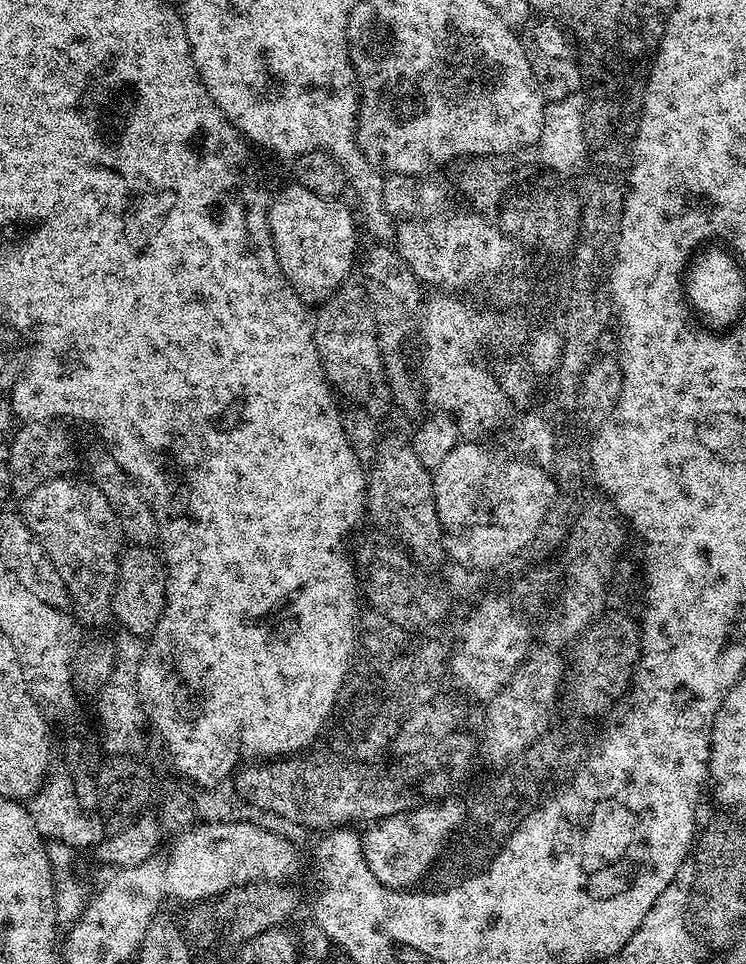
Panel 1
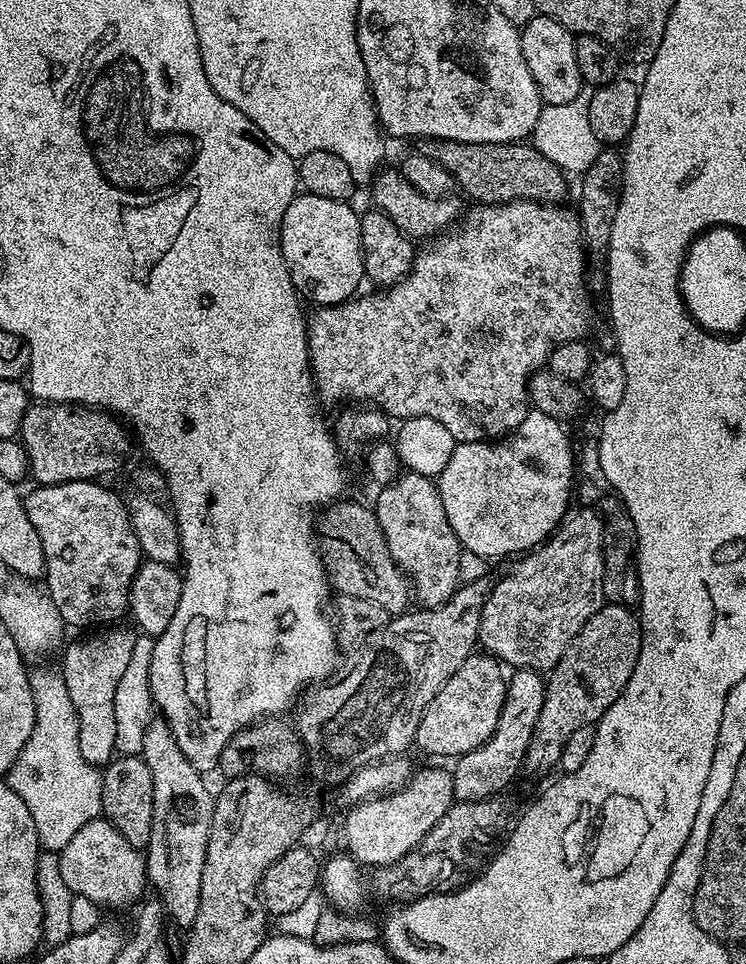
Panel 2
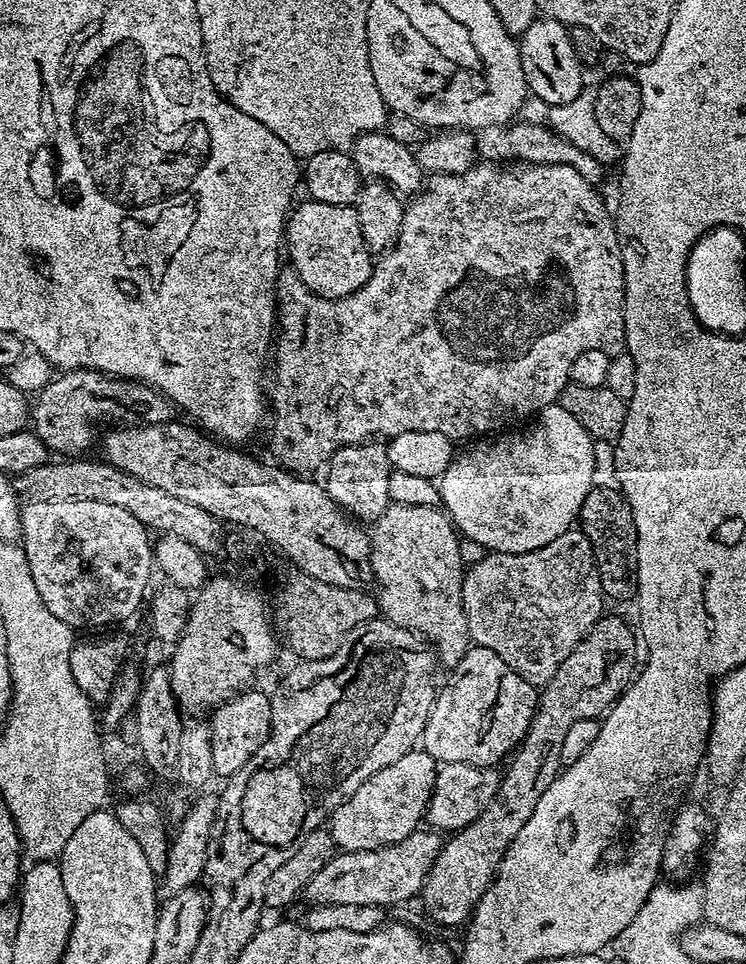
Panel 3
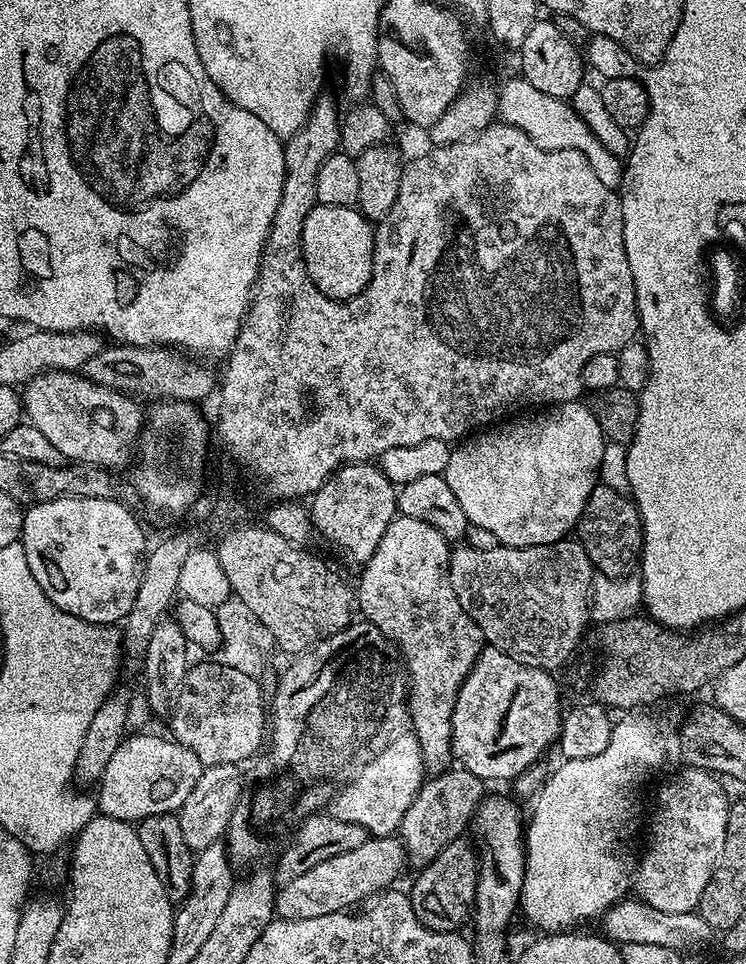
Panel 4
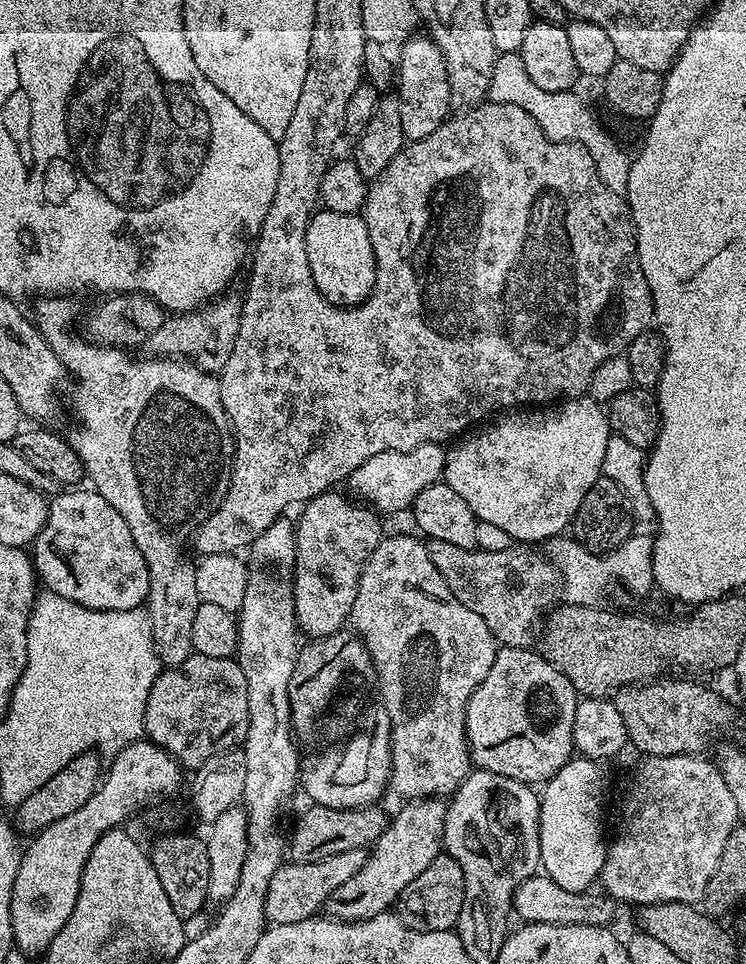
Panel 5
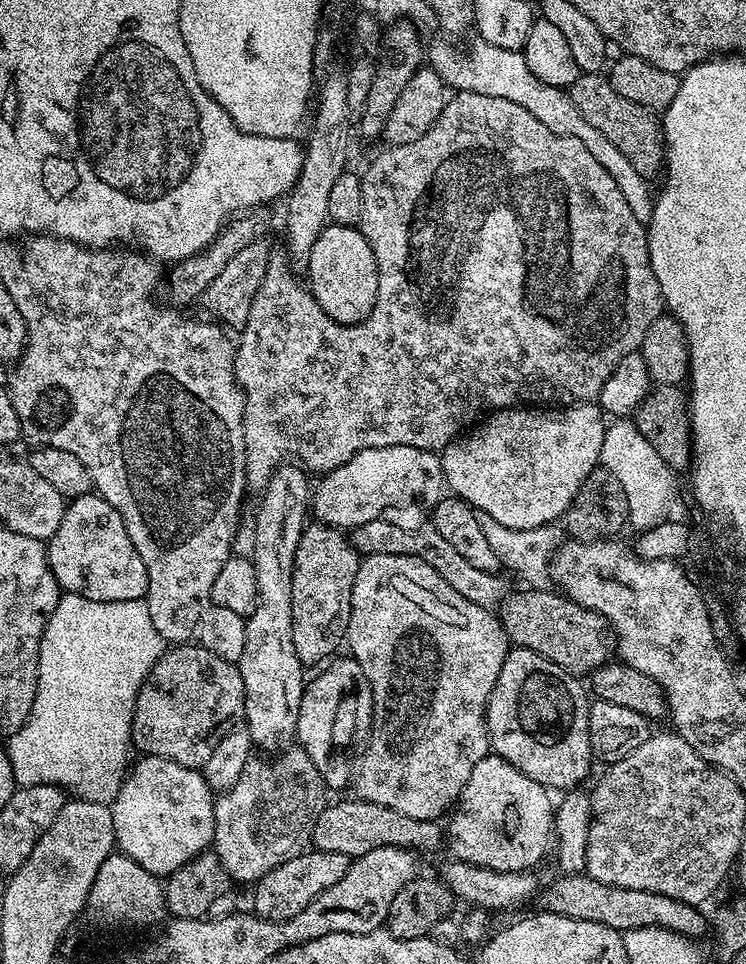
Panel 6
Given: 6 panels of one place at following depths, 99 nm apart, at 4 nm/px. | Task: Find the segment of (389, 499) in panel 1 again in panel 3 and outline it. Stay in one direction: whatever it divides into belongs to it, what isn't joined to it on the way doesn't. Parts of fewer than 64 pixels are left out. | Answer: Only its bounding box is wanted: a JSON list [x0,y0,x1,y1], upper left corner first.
[370,503,470,666]

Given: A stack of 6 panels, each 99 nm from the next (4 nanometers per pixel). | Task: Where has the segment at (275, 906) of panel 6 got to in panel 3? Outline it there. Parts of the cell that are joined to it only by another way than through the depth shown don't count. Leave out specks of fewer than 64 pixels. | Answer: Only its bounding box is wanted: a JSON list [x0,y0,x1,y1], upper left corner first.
[303,830,442,908]

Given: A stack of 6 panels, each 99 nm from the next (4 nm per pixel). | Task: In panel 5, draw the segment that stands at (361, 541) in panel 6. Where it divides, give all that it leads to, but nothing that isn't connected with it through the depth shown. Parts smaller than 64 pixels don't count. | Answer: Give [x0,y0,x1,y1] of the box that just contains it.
[427,540,558,648]

